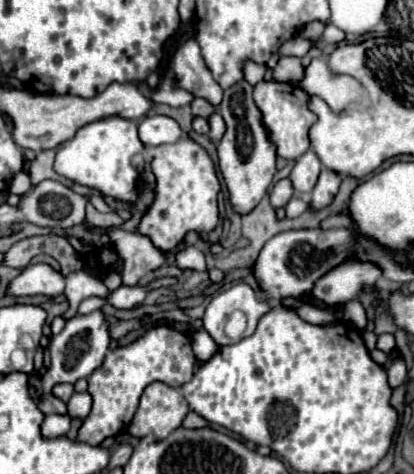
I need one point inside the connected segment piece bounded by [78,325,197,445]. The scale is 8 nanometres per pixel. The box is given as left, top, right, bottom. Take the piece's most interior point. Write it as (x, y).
(162, 354)

